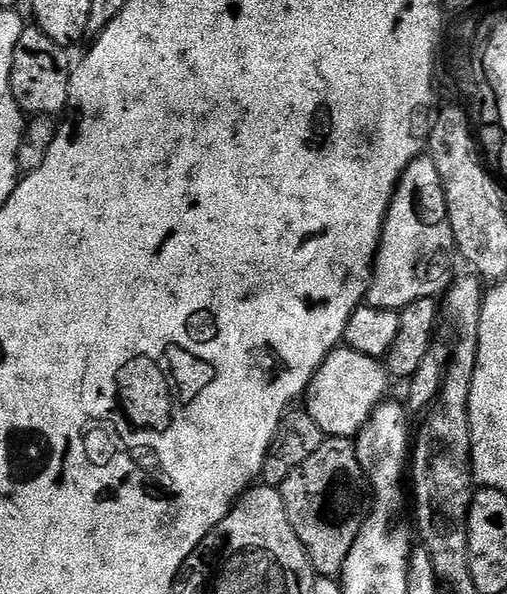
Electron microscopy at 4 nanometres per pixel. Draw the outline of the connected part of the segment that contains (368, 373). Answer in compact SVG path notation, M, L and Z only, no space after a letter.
M341 345L324 358L316 370L306 392L306 410L328 437L355 437L360 434L364 423L380 403L385 402L388 391L389 372L379 359L371 359Z

